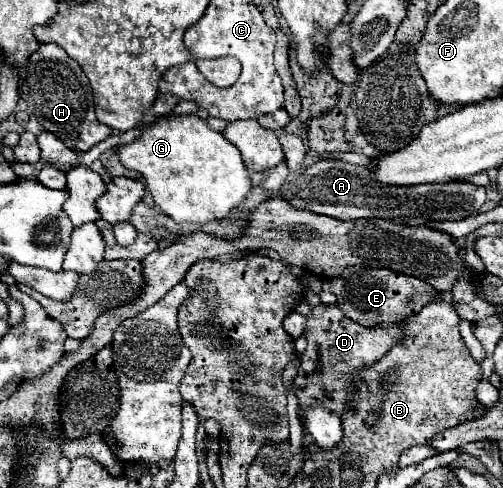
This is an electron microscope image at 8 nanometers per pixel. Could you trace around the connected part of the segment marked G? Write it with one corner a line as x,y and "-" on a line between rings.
170,113
166,117
158,117
142,129
138,139
118,149
118,159
126,169
134,169
146,179
146,187
150,189
154,203
176,223
208,223
212,219
226,219
252,189
240,151
224,139
222,133
212,131
210,125
198,115

